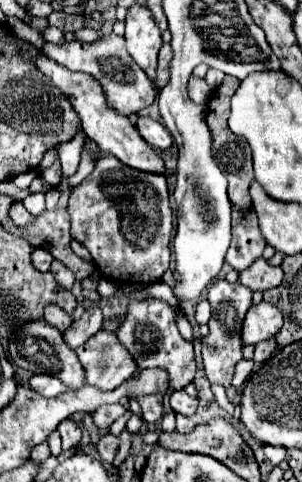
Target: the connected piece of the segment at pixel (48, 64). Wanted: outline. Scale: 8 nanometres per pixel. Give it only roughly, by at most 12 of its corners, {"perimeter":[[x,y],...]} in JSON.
{"perimeter":[[38,55],[104,155],[144,173],[164,159],[128,117],[106,105],[102,85]]}

